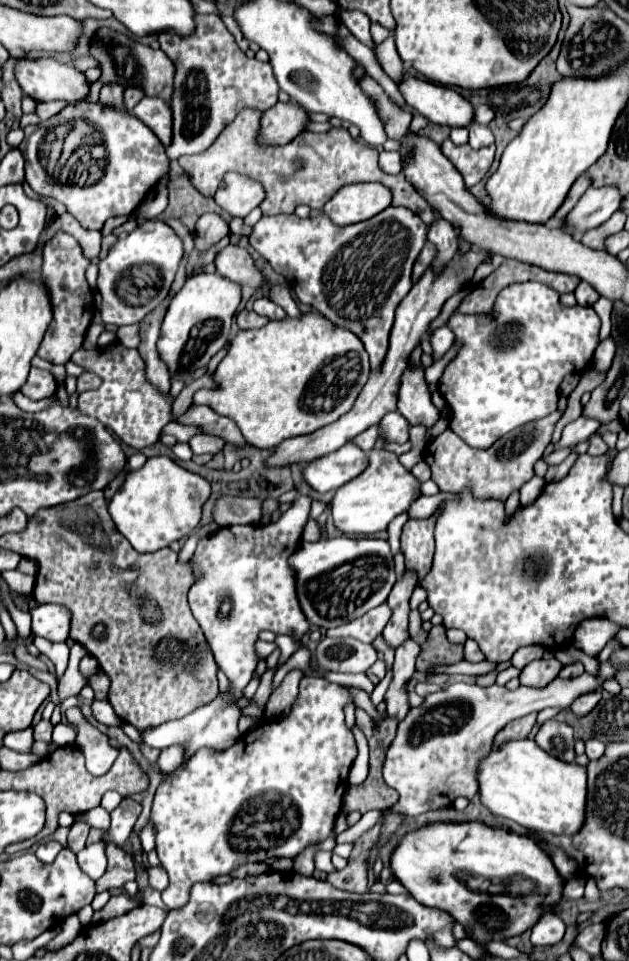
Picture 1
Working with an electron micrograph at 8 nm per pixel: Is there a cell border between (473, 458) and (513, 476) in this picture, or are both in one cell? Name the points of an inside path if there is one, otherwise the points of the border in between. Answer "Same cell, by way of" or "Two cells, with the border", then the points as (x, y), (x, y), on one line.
Same cell, by way of (492, 465)

